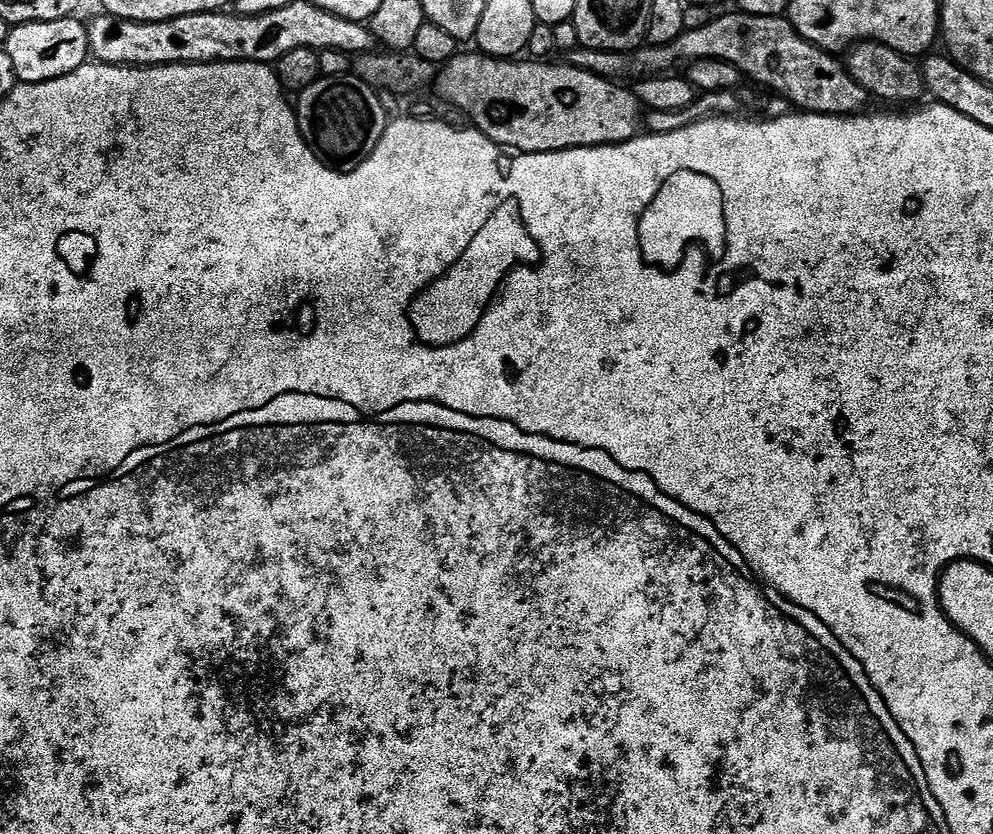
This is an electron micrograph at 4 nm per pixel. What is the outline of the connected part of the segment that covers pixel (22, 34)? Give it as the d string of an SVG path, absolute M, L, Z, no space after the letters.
M76 18L17 24L9 31L6 51L8 60L12 63L12 72L19 83L50 82L89 63L88 30L83 23L79 24Z

